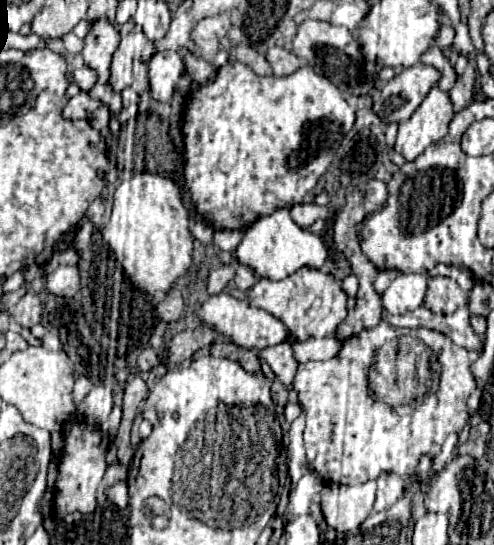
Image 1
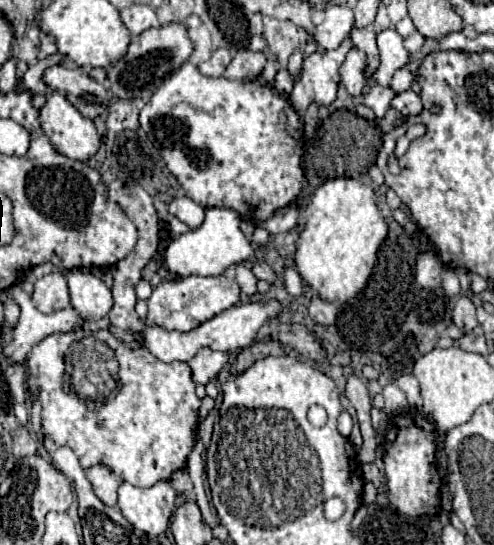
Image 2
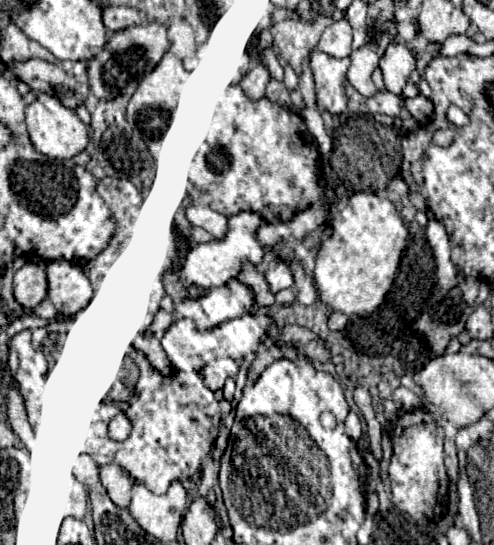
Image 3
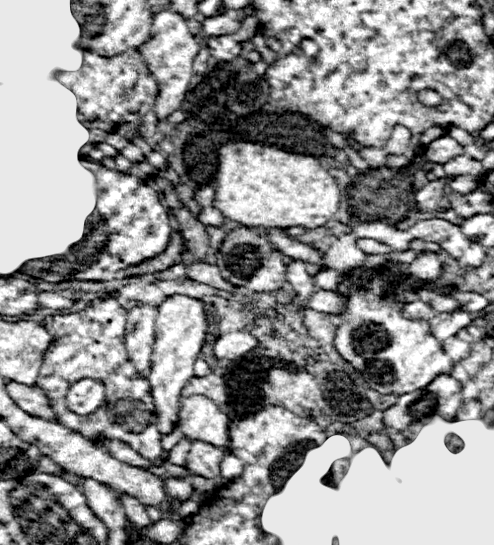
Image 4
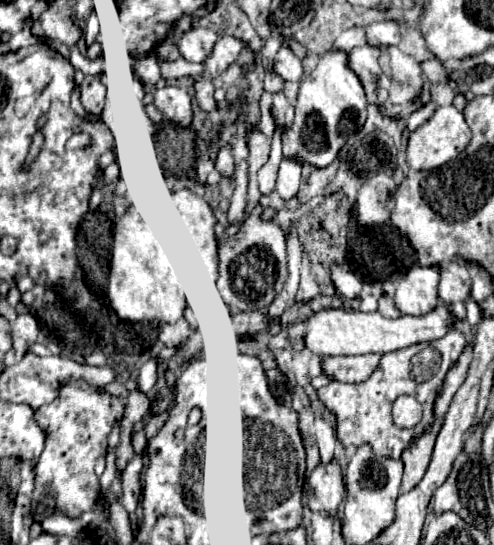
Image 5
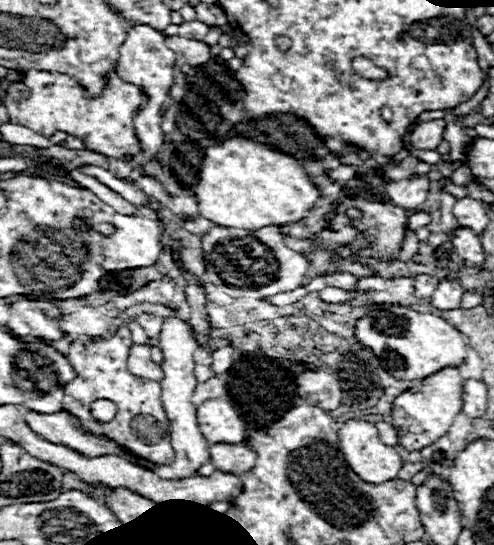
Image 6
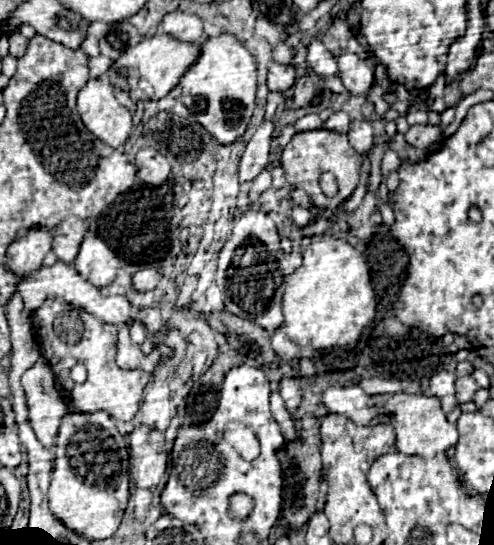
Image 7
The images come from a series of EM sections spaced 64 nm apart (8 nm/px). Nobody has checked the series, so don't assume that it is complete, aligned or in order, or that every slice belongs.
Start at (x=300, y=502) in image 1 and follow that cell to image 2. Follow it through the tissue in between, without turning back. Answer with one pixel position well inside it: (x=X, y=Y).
(x=181, y=483)

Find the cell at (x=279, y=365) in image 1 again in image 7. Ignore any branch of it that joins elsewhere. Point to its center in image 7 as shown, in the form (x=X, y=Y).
(x=128, y=356)

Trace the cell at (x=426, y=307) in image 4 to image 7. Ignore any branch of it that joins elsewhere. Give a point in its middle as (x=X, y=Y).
(x=256, y=154)

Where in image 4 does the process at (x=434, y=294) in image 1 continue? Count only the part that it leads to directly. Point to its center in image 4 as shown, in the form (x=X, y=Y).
(x=205, y=460)

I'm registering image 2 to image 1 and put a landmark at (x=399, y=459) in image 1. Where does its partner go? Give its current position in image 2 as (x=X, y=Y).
(x=94, y=459)

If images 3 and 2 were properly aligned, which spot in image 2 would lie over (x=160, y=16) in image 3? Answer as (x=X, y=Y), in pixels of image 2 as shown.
(x=177, y=22)

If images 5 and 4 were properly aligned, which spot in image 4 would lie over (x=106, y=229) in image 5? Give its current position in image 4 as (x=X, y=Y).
(x=309, y=152)

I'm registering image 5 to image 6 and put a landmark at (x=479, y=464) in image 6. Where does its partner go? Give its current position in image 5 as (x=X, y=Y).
(x=450, y=31)

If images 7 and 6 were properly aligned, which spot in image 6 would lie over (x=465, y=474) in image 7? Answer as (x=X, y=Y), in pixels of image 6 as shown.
(x=109, y=9)

